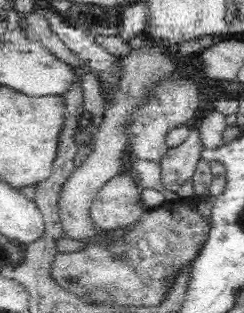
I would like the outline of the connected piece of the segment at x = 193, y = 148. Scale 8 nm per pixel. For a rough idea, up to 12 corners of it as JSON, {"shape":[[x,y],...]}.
{"shape":[[197,125],[162,157],[160,182],[175,194],[197,172],[204,150]]}

